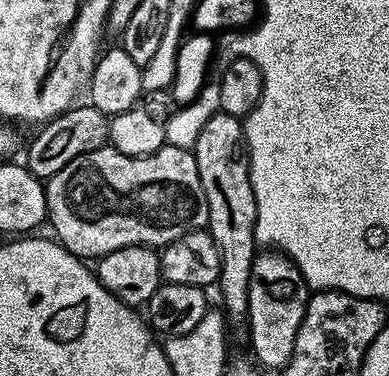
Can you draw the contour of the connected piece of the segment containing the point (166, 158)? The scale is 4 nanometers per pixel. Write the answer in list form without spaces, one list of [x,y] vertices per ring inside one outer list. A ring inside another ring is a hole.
[[[110,144],[102,145],[97,150],[70,160],[66,168],[47,179],[44,195],[48,205],[47,221],[50,226],[52,222],[51,233],[60,245],[81,260],[99,260],[104,254],[127,246],[163,248],[195,230],[205,229],[208,225],[206,192],[202,192],[196,158],[191,149],[169,144],[145,158],[131,158],[118,152]]]

